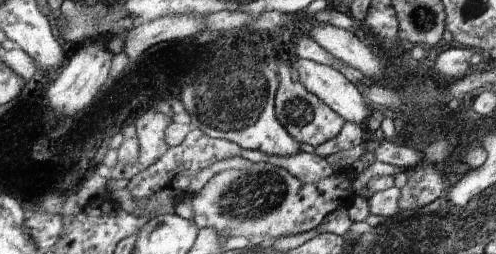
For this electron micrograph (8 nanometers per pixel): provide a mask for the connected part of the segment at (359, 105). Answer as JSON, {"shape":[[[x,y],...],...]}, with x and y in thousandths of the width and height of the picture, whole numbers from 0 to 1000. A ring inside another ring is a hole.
{"shape":[[[601,220],[599,236],[587,244],[587,260],[591,283],[599,276],[595,303],[615,335],[615,346],[645,378],[698,476],[716,488],[736,484],[740,425],[732,409],[732,370],[696,291],[671,260]]]}

